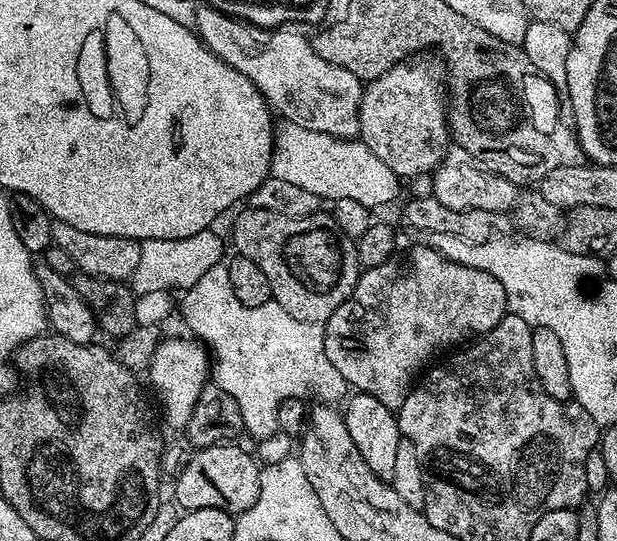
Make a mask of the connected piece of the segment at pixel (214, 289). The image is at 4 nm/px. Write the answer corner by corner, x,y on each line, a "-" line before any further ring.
224,262
217,263
195,285
188,287
179,299
179,313
181,319
194,331
201,343
211,352
215,362
211,367
212,382
219,389
231,393
235,397
235,405
239,405
239,413
243,413
243,425
245,430
241,431
233,440
233,444
243,453
256,456
257,439
269,439
278,434
277,410
283,401
288,399
299,399
308,396
308,391
318,395
321,401
344,400
347,395
347,384
343,373
331,365
331,361
325,352
325,329
320,323
308,323
299,321
283,309
283,305
272,301
263,305
248,307
235,297
235,289
231,289
231,277
229,268

